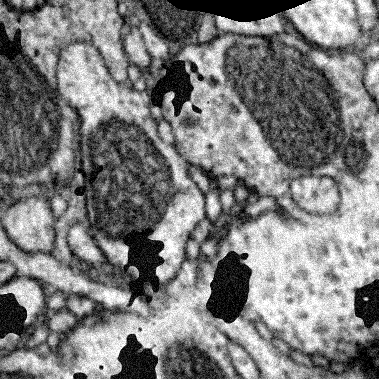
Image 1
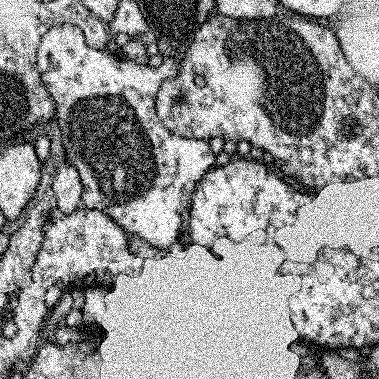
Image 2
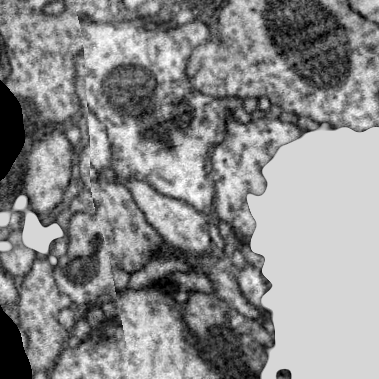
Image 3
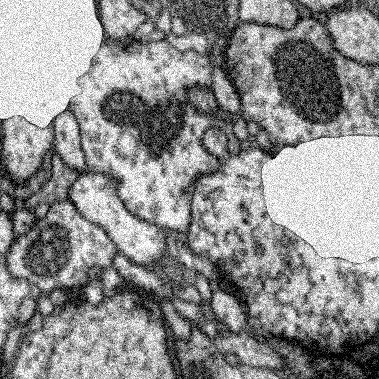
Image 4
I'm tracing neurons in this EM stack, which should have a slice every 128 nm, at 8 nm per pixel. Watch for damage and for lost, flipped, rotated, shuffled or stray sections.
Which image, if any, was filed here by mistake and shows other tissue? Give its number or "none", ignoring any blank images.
none

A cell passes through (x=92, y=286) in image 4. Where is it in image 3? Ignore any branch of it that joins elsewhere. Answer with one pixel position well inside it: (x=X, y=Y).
(x=120, y=280)

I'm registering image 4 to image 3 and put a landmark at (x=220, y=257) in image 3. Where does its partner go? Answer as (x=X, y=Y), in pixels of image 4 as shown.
(x=196, y=286)

